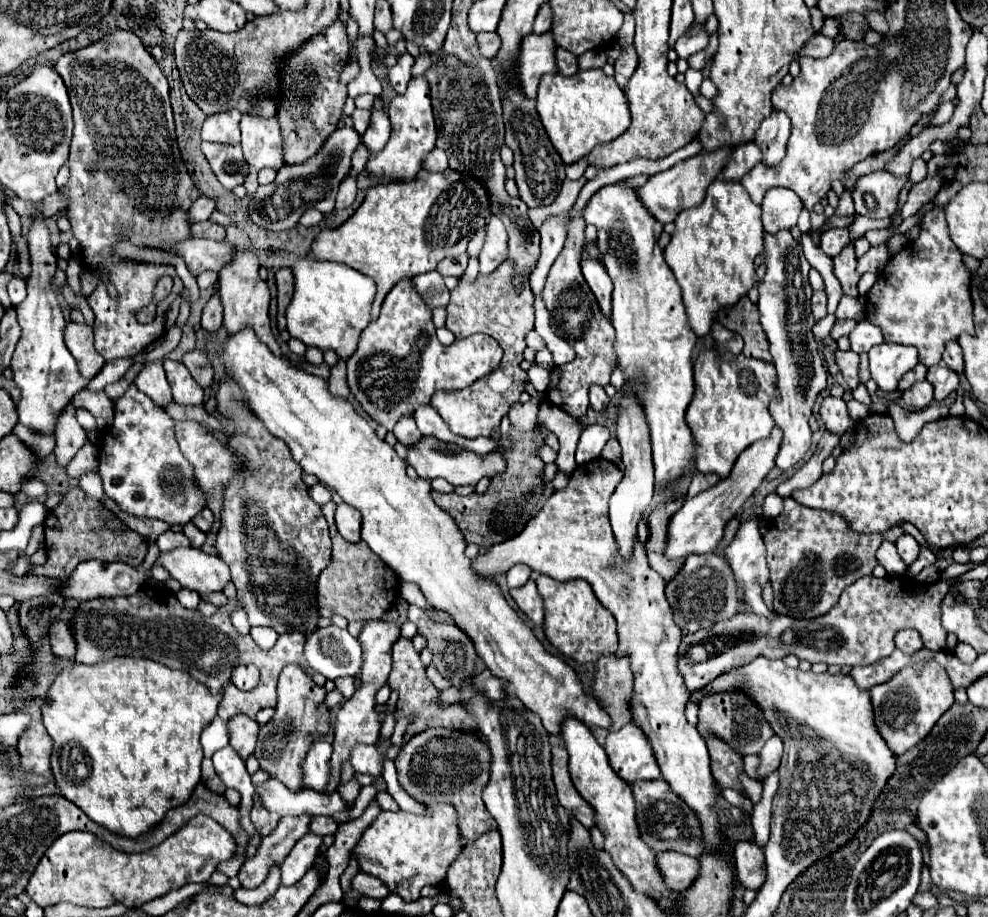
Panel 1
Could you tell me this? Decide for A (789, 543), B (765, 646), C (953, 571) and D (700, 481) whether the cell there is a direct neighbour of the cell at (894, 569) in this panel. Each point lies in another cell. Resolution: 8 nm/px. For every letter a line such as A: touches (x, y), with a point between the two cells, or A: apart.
A: touches (876, 552)
B: touches (895, 575)
C: apart
D: apart

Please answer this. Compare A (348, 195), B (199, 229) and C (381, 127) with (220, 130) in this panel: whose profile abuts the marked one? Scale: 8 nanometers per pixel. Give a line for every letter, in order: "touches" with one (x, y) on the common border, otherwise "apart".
A: apart
B: apart
C: apart

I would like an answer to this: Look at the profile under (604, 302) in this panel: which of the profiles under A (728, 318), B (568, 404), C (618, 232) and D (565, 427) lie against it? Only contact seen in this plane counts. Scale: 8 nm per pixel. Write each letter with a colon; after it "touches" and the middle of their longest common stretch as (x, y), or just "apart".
A: apart
B: touches (591, 290)
C: touches (612, 290)
D: apart

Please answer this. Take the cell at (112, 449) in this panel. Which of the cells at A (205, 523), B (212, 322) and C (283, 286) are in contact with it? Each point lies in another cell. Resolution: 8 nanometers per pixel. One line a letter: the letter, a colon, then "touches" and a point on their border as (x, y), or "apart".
A: touches (198, 513)
B: apart
C: apart

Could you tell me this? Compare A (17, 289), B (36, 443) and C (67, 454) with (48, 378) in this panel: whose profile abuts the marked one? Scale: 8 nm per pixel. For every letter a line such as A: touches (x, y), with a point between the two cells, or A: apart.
A: touches (25, 295)
B: touches (33, 429)
C: touches (58, 416)

